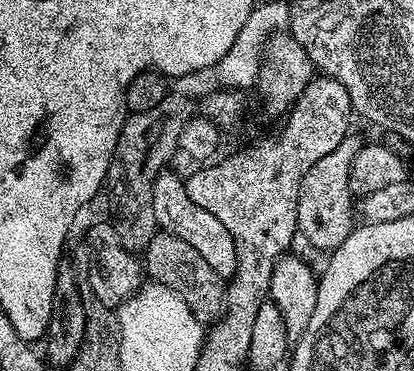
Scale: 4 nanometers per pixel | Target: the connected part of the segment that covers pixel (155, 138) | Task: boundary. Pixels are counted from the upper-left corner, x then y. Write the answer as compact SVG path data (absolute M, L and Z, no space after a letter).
M170 94L155 106L155 110L143 110L125 117L125 125L119 134L120 148L113 161L113 192L117 199L117 220L121 238L128 244L127 250L134 254L144 253L151 238L158 232L153 191L157 176L166 171L169 159L178 155L183 126L194 119L193 104L185 96Z

